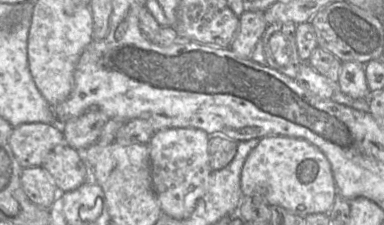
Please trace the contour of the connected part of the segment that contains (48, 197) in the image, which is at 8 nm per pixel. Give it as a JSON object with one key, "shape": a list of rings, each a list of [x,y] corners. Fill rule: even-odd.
{"shape":[[[42,166],[23,168],[21,184],[28,199],[38,207],[49,209],[60,191]]]}

